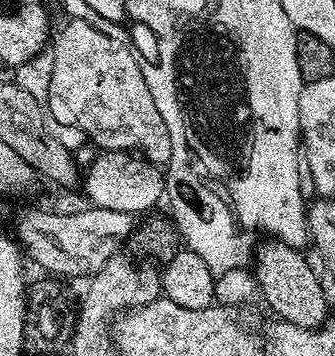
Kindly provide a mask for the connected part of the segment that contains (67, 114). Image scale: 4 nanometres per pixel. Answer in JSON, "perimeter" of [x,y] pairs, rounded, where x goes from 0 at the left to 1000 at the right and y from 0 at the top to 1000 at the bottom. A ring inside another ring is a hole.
{"perimeter":[[[206,53],[197,62],[173,93],[167,84],[152,115],[158,185],[140,287],[143,326],[155,337],[161,329],[170,351],[209,351],[248,368],[269,399],[293,407],[293,421],[406,430],[454,463],[501,466],[510,379],[499,379],[499,346],[487,346],[487,323],[475,323],[475,301],[463,301],[451,256],[439,256],[439,222],[427,222],[427,199],[415,199],[415,177],[394,138],[352,107],[307,98],[307,87],[272,76],[257,59]]]}

